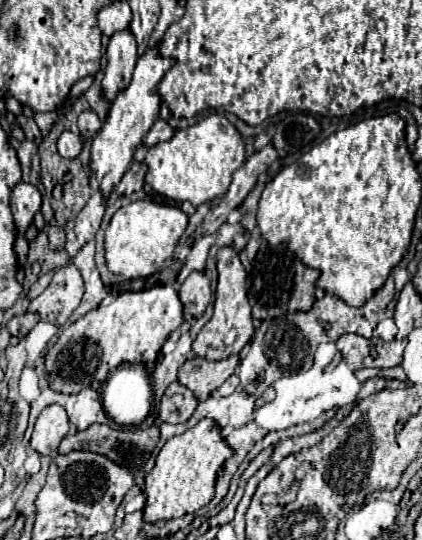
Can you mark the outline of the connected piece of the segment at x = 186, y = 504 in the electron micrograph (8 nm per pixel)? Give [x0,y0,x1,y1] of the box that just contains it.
[143,418,233,524]

